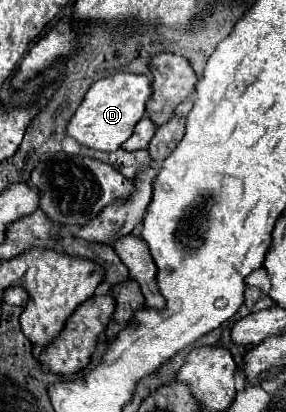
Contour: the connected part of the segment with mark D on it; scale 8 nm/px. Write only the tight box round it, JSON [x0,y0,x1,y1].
[66,72,152,152]

